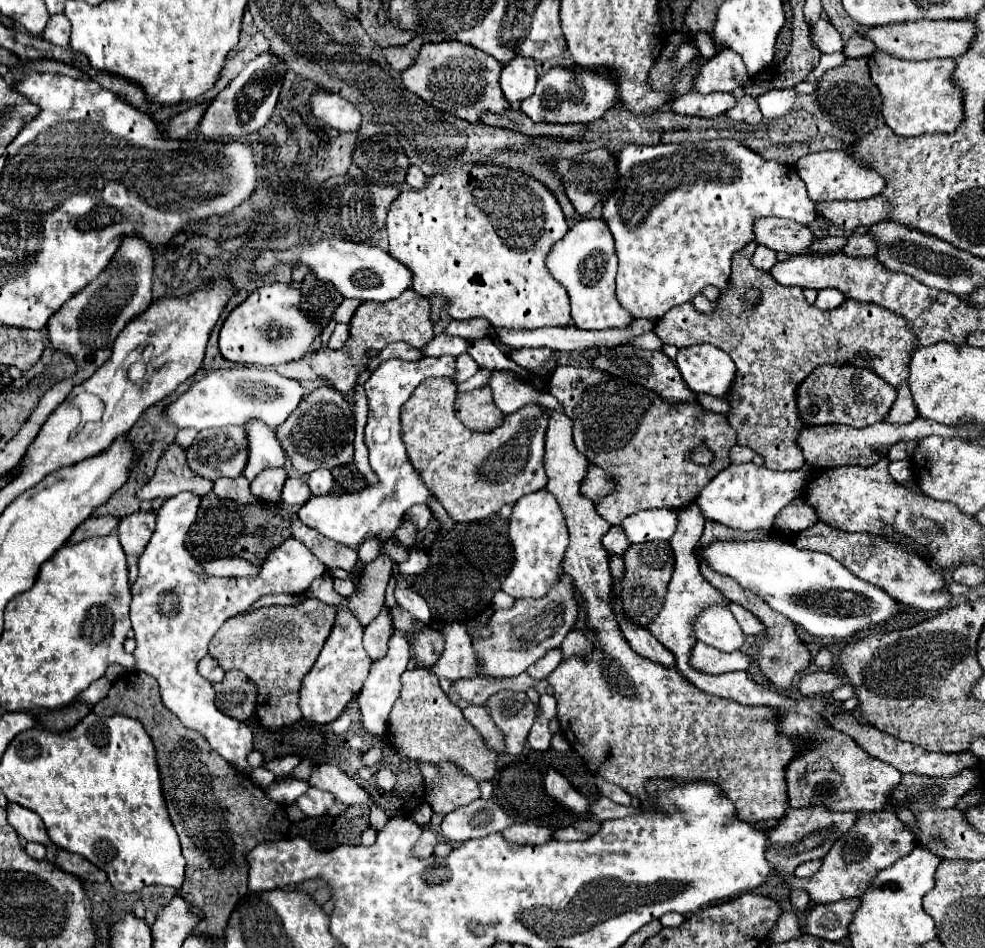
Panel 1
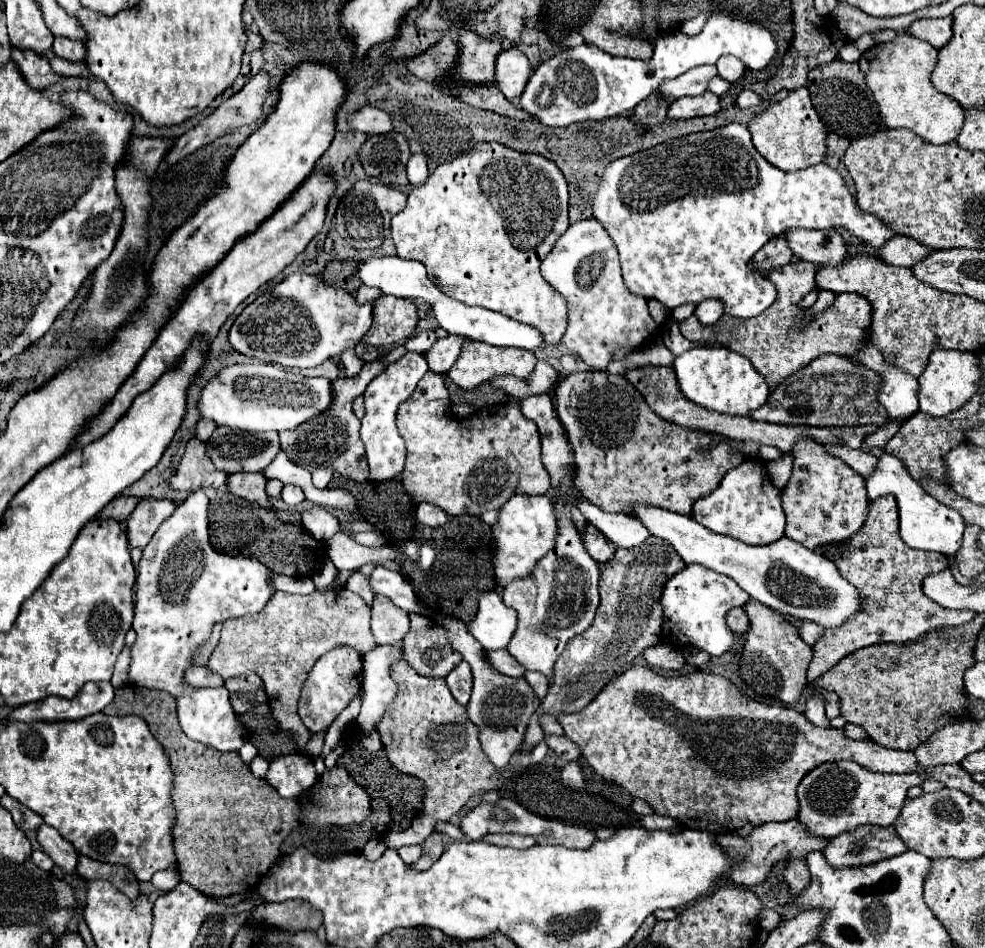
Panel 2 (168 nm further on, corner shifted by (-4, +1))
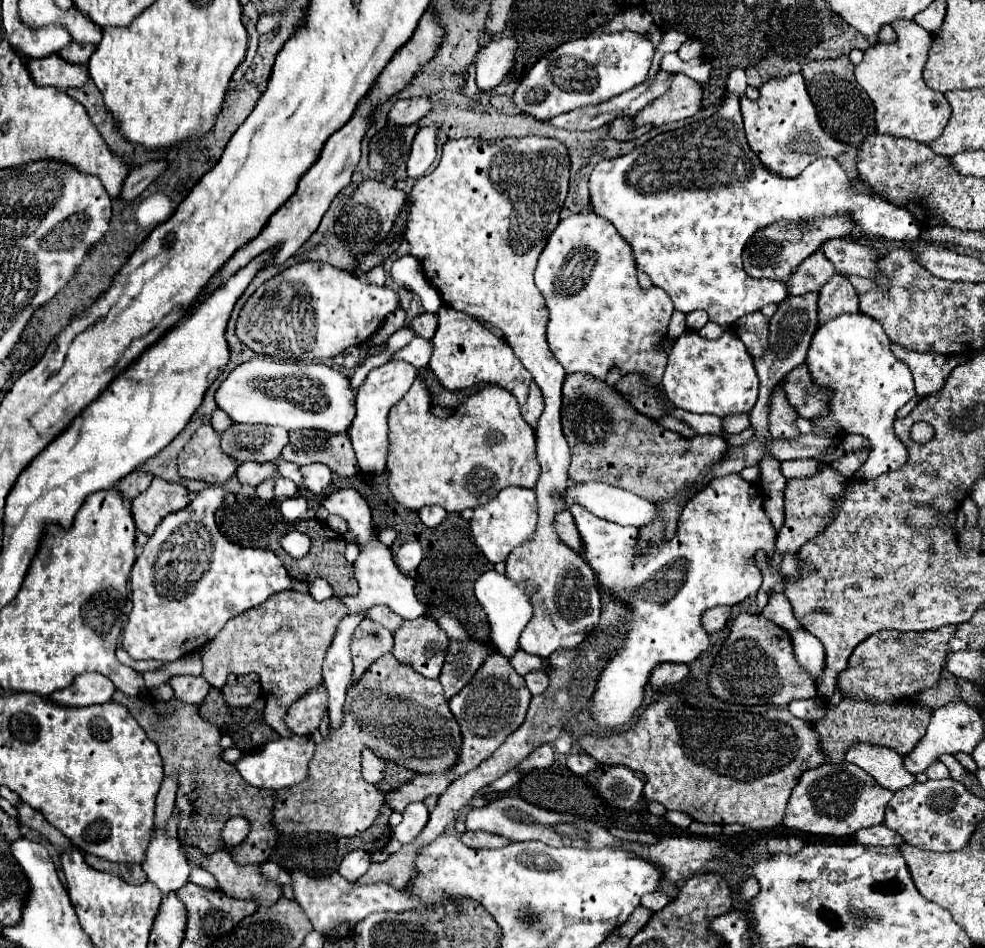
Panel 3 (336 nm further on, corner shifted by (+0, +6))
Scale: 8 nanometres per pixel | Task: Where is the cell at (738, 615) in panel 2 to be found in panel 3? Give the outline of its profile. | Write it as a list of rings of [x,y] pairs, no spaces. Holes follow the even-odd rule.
[[[711,607],[701,615],[701,625],[707,633],[715,633],[725,627],[729,615],[731,615],[729,607]]]

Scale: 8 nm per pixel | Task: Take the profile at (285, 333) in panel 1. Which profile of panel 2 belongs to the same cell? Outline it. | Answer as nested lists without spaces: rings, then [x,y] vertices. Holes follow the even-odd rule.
[[[295,272],[273,290],[255,298],[255,302],[237,316],[229,330],[229,342],[245,356],[305,370],[319,366],[327,358],[337,358],[345,348],[355,348],[367,334],[371,322],[371,304],[359,306],[355,296],[325,286],[319,276]]]

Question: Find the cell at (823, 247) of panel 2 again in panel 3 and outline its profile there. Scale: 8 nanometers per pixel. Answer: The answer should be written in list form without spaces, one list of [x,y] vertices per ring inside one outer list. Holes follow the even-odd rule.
[[[839,237],[839,239],[829,239],[821,247],[825,257],[833,263],[835,271],[841,275],[857,275],[857,277],[867,277],[871,281],[877,281],[879,275],[879,251],[875,247],[867,247],[861,243],[855,243],[853,239]]]

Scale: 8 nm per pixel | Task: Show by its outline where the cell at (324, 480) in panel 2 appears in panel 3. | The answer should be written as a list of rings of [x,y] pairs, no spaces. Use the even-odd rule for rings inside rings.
[[[311,463],[301,467],[301,475],[303,475],[303,487],[313,495],[325,493],[325,489],[331,485],[333,479],[333,471],[323,463]]]

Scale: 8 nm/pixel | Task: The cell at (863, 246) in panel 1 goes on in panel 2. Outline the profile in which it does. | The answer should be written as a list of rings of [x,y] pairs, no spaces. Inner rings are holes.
[[[893,236],[885,242],[885,246],[879,248],[879,258],[893,266],[913,266],[915,262],[919,262],[919,258],[923,260],[927,254],[927,246],[921,246],[919,242],[907,236]]]

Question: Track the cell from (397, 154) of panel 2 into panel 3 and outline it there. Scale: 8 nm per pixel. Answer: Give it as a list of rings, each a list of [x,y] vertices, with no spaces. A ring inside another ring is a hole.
[[[389,125],[373,135],[369,143],[369,165],[383,177],[395,181],[407,179],[407,157],[417,133],[417,125]]]

